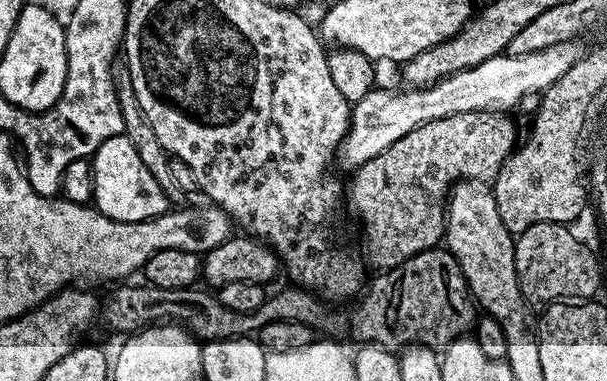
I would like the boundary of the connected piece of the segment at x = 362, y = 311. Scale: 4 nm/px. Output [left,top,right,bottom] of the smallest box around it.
[104,245,476,349]

